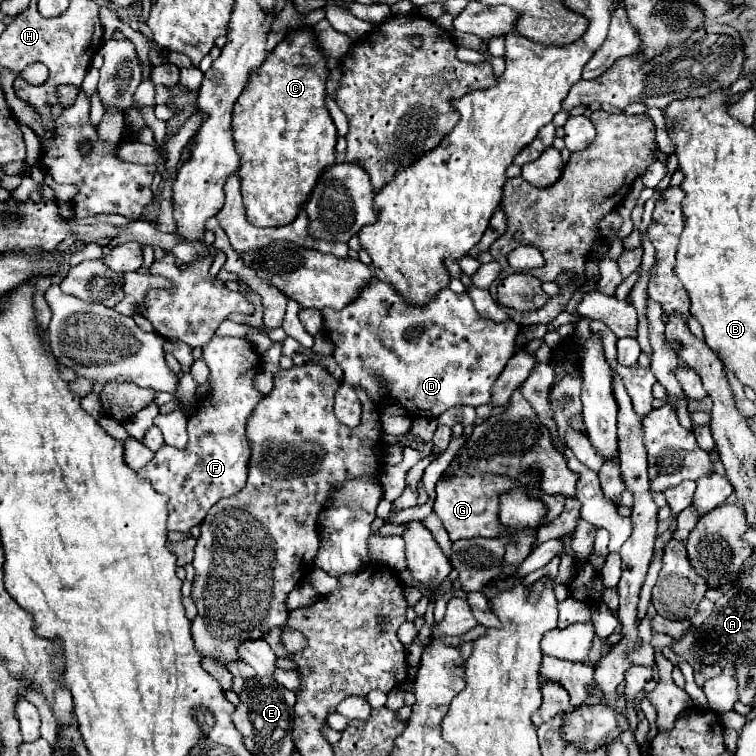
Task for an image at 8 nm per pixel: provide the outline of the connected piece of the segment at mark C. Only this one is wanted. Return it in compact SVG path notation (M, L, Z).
M300 29L284 37L266 61L250 73L250 81L234 105L232 127L236 149L240 153L240 181L248 219L258 227L278 227L290 223L306 203L310 189L316 185L322 169L336 163L336 127L326 109L328 55L318 45L310 29Z

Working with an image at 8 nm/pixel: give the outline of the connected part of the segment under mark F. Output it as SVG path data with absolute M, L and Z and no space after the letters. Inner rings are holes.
M212 337L204 347L202 359L210 367L212 391L198 401L194 415L188 419L188 445L184 449L162 445L154 459L138 471L140 477L152 483L154 491L168 495L168 531L180 533L200 525L214 503L238 493L246 485L250 463L246 423L264 397L254 387L262 365L260 355L246 337Z

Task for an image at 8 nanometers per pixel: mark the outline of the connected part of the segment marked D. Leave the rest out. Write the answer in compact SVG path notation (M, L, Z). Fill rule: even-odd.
M374 281L372 285L368 285L366 289L362 289L360 297L350 303L348 307L344 307L342 311L334 311L330 307L322 309L322 321L324 321L324 327L328 329L328 337L330 341L334 343L334 359L340 363L342 371L344 371L344 381L338 389L338 395L336 395L336 403L334 403L334 413L336 417L348 425L348 427L356 427L360 423L360 399L358 399L358 391L364 391L370 399L374 401L396 401L398 405L402 405L410 415L418 415L418 417L440 417L444 411L448 411L450 407L454 405L472 405L472 407L478 407L478 405L484 405L484 403L490 403L490 391L492 391L492 385L494 381L498 379L498 375L502 373L504 365L508 363L508 359L514 355L514 339L516 339L516 333L520 329L518 323L514 323L512 319L510 321L504 321L504 323L494 323L490 319L484 319L480 321L480 315L476 313L474 305L472 305L472 299L466 295L466 293L454 293L450 291L448 287L440 289L436 299L426 303L426 305L410 305L406 301L402 301L402 297L398 297L396 289L390 285L390 283L384 283L384 281Z

